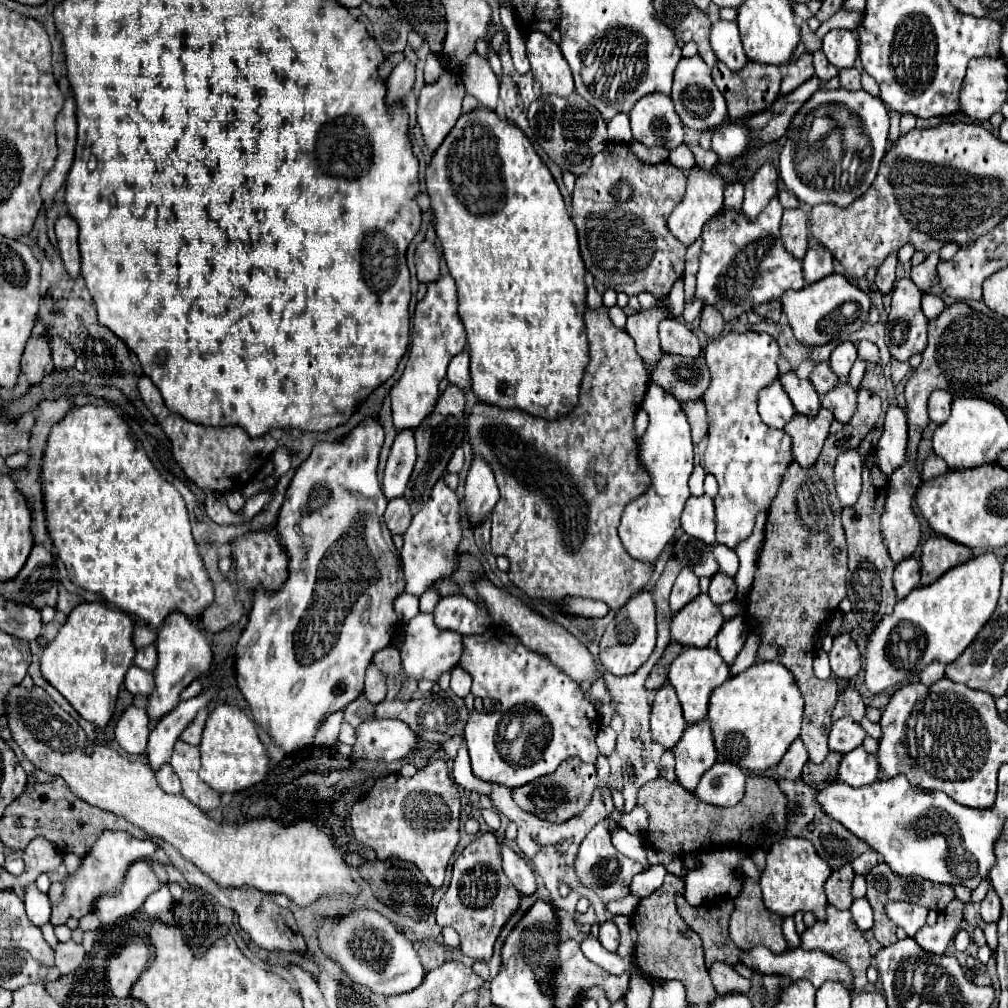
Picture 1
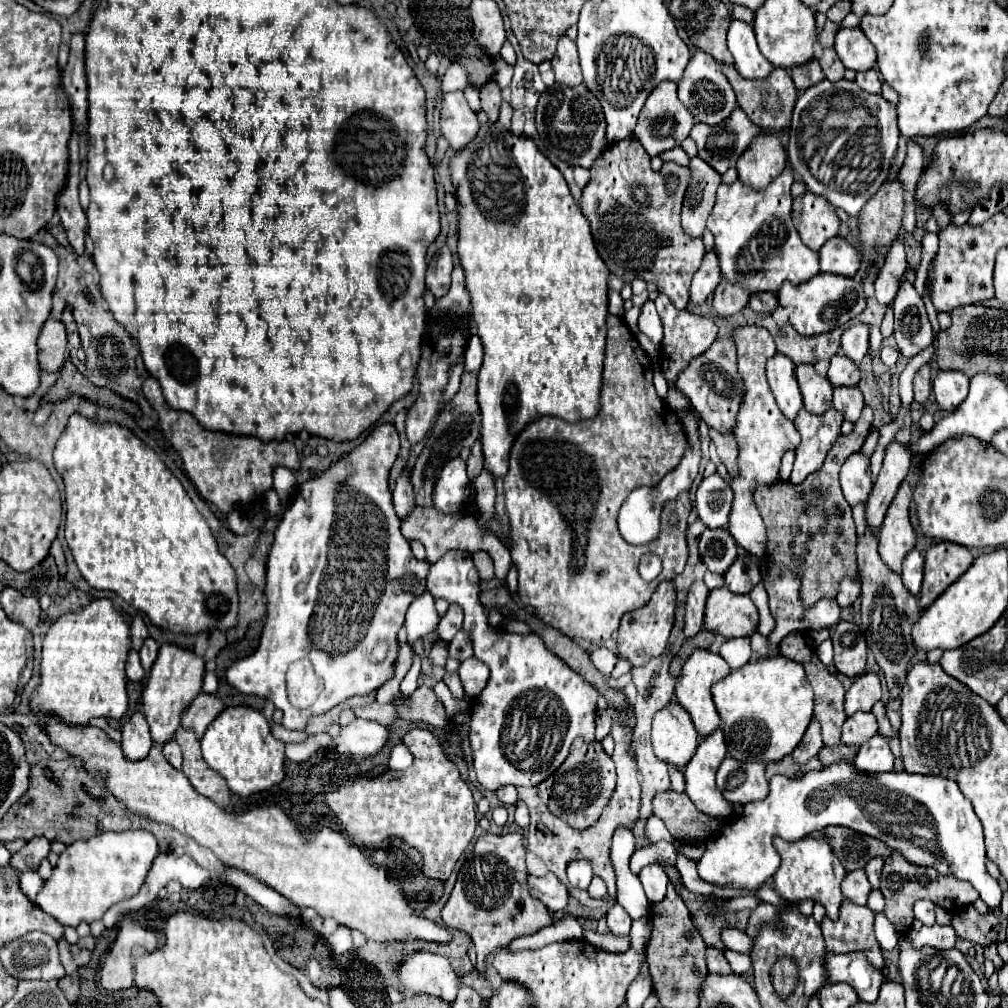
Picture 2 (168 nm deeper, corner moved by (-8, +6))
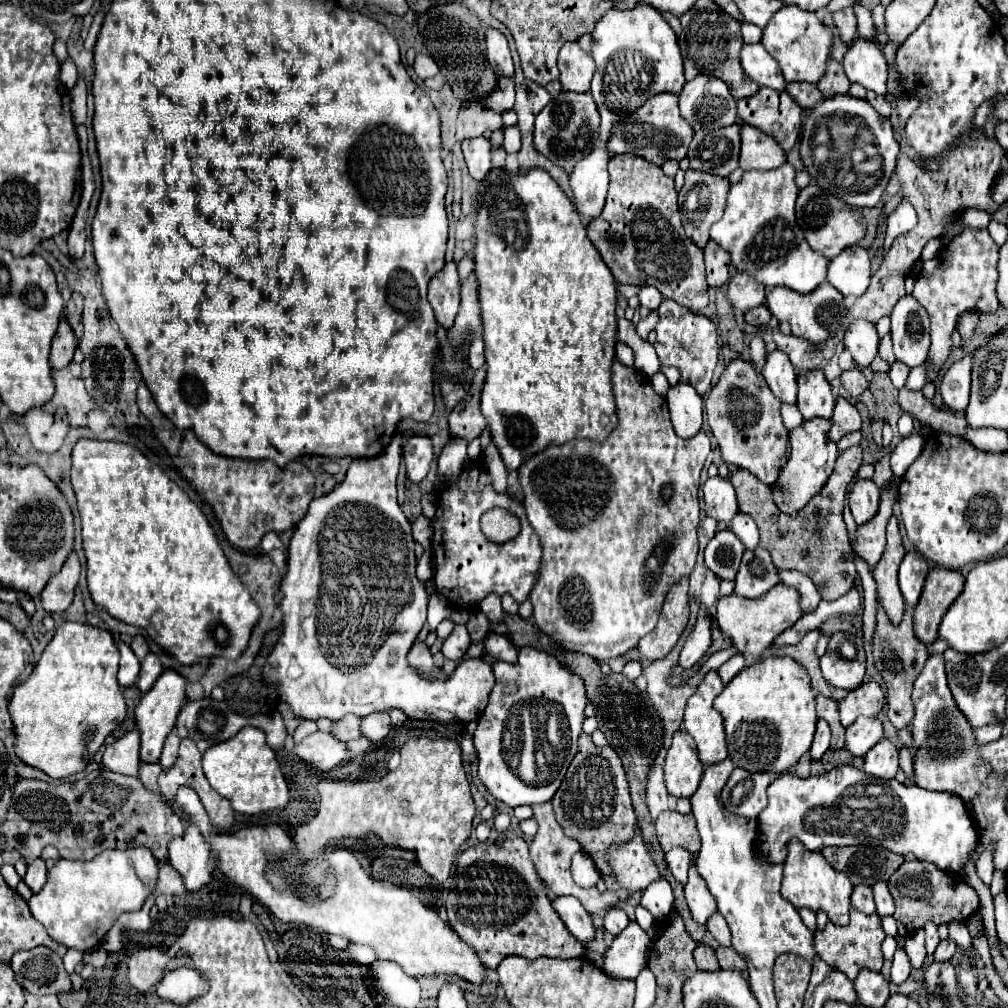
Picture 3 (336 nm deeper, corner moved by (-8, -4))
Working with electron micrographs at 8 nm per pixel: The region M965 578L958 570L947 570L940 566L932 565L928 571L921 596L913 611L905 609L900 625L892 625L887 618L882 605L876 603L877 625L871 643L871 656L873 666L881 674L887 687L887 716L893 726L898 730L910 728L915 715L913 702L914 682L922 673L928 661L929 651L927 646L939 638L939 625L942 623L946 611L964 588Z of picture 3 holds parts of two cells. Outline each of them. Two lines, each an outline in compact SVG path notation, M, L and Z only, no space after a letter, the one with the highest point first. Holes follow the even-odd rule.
M932 565L921 596L913 609L915 636L927 646L939 638L939 625L946 611L964 588L965 578L958 570Z
M876 603L877 625L873 641L871 643L871 656L873 666L881 674L887 687L887 716L893 726L898 730L910 728L915 715L913 702L914 682L922 673L924 665L928 661L929 651L920 639L915 636L913 629L913 613L905 609L900 625L892 625L887 618L882 605Z

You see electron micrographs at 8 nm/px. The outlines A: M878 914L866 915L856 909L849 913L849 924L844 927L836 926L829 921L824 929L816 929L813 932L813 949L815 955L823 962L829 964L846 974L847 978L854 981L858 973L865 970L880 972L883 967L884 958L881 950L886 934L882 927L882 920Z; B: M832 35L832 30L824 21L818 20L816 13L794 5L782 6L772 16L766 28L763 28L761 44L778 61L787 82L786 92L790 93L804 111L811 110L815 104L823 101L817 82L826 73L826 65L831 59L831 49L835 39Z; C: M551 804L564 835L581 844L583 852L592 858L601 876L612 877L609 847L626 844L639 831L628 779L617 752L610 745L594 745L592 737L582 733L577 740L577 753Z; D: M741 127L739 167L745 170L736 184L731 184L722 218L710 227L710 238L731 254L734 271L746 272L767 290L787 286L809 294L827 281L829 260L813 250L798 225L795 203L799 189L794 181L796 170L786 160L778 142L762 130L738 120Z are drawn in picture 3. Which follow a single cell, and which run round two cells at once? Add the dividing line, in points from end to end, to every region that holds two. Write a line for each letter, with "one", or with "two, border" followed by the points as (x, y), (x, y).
A: one
B: two, border (787, 83), (789, 81), (806, 81), (816, 84)
C: one
D: two, border (786, 162), (773, 169), (749, 169), (745, 171)

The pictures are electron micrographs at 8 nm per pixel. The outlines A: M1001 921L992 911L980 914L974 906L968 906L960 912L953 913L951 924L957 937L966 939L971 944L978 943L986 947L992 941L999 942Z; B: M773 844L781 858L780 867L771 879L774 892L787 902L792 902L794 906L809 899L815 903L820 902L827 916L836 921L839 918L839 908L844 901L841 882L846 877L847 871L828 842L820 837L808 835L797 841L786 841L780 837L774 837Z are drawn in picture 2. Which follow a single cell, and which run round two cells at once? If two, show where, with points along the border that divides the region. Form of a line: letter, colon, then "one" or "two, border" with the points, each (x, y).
A: one
B: one

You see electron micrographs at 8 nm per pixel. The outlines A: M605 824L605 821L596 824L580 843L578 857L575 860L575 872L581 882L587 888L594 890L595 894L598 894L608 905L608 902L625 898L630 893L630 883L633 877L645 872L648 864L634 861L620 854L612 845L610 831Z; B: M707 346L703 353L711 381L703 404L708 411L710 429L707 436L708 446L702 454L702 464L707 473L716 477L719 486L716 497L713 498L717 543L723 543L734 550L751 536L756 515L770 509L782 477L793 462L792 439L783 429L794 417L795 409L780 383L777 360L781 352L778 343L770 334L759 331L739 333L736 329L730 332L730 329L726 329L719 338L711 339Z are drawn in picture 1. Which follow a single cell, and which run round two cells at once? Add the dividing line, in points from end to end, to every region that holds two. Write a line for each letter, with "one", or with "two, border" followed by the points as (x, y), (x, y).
A: one
B: two, border (778, 378), (775, 377), (757, 394), (756, 406), (763, 421), (772, 427), (782, 429)

